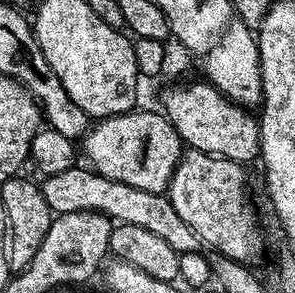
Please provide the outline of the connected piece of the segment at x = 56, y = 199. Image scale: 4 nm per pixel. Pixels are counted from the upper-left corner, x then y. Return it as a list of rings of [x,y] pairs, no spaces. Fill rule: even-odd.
[[[77,165],[62,173],[54,173],[43,180],[44,196],[50,205],[53,216],[79,211],[98,211],[110,220],[126,225],[138,225],[142,229],[162,237],[170,245],[170,249],[194,251],[201,246],[200,238],[178,217],[174,205],[170,205],[167,194],[155,195],[146,193],[146,189],[134,189],[134,185],[122,185],[122,181],[114,181],[110,177],[102,177],[87,166]]]

